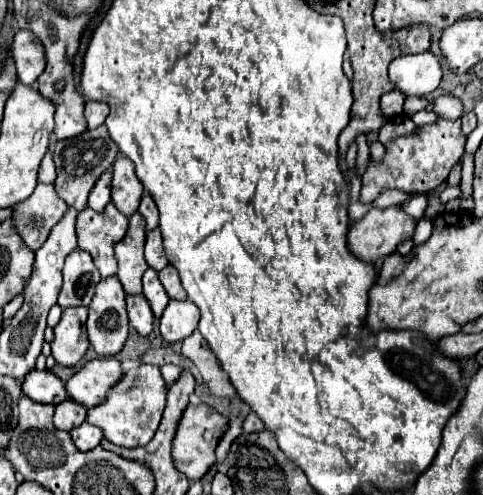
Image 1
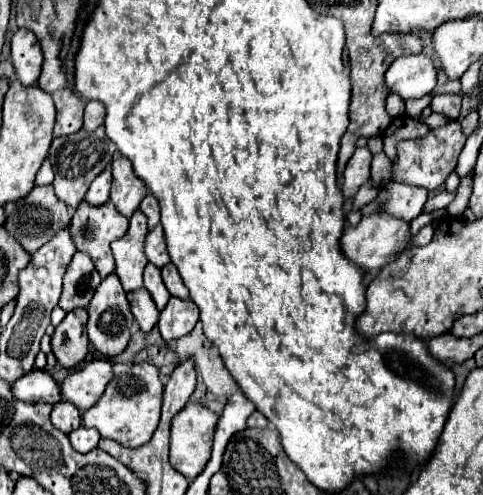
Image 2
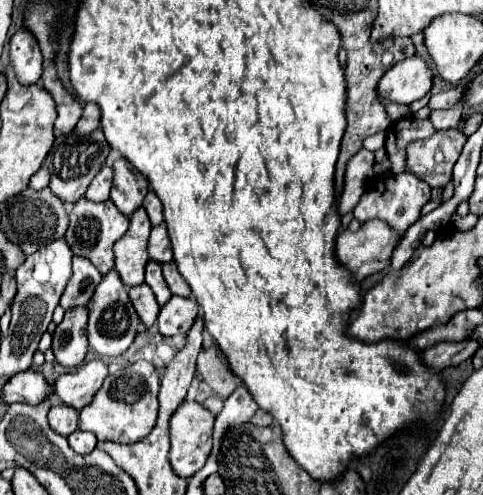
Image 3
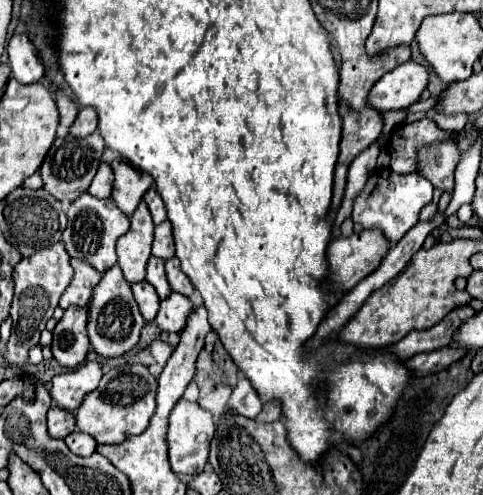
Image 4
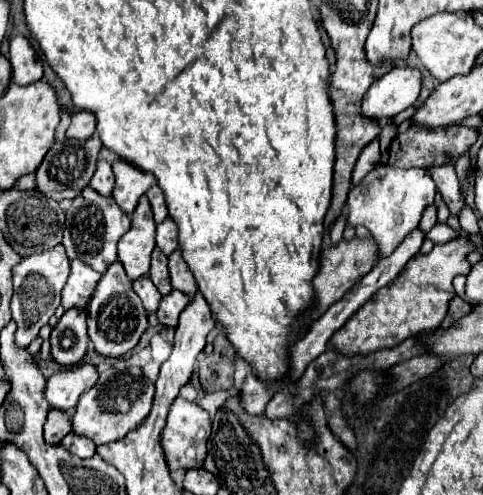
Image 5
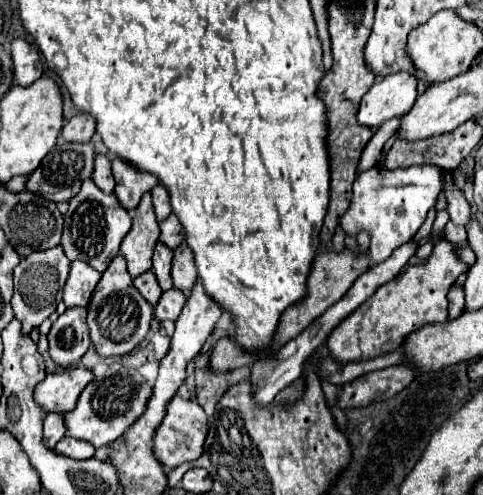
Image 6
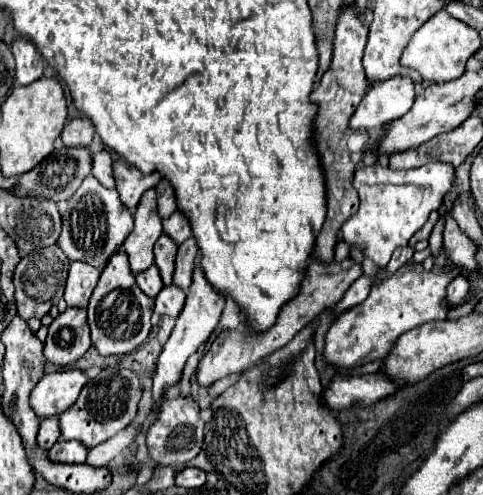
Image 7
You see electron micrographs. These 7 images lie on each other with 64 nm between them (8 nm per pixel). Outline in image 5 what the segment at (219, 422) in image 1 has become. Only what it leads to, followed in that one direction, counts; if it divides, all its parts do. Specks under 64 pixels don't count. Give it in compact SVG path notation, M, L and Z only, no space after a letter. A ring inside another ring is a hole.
M178 396L174 400L174 404L170 406L168 422L162 432L162 448L164 448L168 468L170 470L202 468L204 458L206 458L206 442L208 442L210 432L212 432L212 422L210 422L208 412L202 410L196 402L188 402L182 396Z

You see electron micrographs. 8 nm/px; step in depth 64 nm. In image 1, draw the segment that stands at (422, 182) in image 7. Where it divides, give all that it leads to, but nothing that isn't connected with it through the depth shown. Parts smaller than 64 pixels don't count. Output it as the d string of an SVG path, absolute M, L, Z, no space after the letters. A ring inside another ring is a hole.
M416 194L414 198L402 202L402 208L406 214L410 214L412 218L420 220L424 216L424 210L426 210L426 196L424 194Z

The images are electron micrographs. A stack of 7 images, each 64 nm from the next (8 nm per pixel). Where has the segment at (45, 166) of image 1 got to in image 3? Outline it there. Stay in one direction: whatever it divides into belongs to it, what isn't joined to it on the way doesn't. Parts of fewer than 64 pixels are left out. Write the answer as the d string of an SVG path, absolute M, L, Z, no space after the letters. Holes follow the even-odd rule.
M40 168L34 176L32 176L32 182L30 182L30 186L34 188L34 190L40 190L40 188L46 188L48 186L48 182L50 182L50 172L48 172L48 168Z

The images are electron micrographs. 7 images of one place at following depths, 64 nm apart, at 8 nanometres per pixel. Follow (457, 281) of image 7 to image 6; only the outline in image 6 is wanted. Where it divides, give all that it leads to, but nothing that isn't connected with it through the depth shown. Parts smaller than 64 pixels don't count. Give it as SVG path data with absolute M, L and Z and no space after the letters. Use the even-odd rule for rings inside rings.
M452 286L450 294L448 294L448 302L450 302L448 320L456 320L464 312L464 288Z

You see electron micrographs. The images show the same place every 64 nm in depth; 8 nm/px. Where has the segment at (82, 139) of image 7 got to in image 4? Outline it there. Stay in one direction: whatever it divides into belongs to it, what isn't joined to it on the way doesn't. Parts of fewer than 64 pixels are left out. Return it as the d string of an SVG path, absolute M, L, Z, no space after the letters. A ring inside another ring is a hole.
M82 108L76 122L72 124L70 128L70 134L76 136L76 138L84 138L84 136L90 136L94 130L98 128L98 116L96 116L96 110L94 108Z

